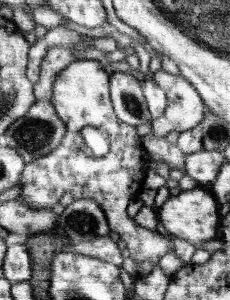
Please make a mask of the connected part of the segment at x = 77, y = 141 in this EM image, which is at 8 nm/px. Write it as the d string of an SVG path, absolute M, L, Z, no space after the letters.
M93 59L73 60L55 77L49 101L59 119L65 123L65 136L53 151L24 165L23 178L19 183L22 193L18 200L22 199L19 202L21 205L29 205L27 207L34 210L50 210L51 206L59 203L60 198L67 192L74 195L74 200L93 199L104 210L112 236L125 242L129 257L139 266L144 261L154 266L160 263L160 257L171 249L173 242L162 234L137 224L127 214L129 202L143 189L150 155L138 146L137 129L116 117L110 99L109 77L104 69L104 61L93 61Z

